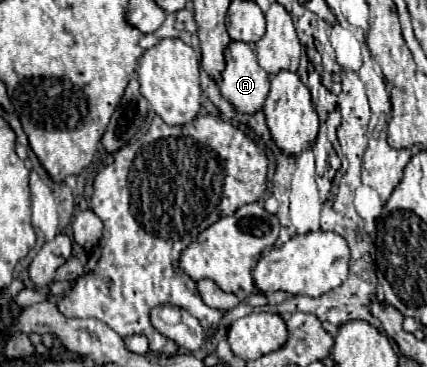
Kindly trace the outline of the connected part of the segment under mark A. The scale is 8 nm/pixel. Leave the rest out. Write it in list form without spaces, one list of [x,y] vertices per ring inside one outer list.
[[[230,41],[226,49],[226,69],[222,71],[222,97],[238,111],[254,115],[262,111],[270,91],[268,73],[260,69],[254,49],[248,43]]]

